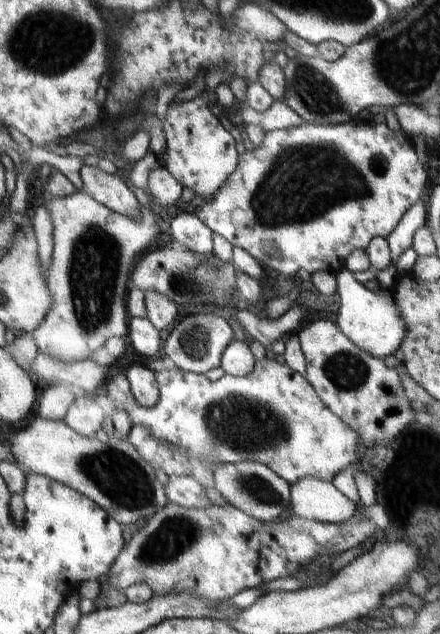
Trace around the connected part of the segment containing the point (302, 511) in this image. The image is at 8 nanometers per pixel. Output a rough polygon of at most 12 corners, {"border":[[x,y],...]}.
{"border":[[303,478],[290,486],[286,514],[341,524],[358,506],[332,482]]}

